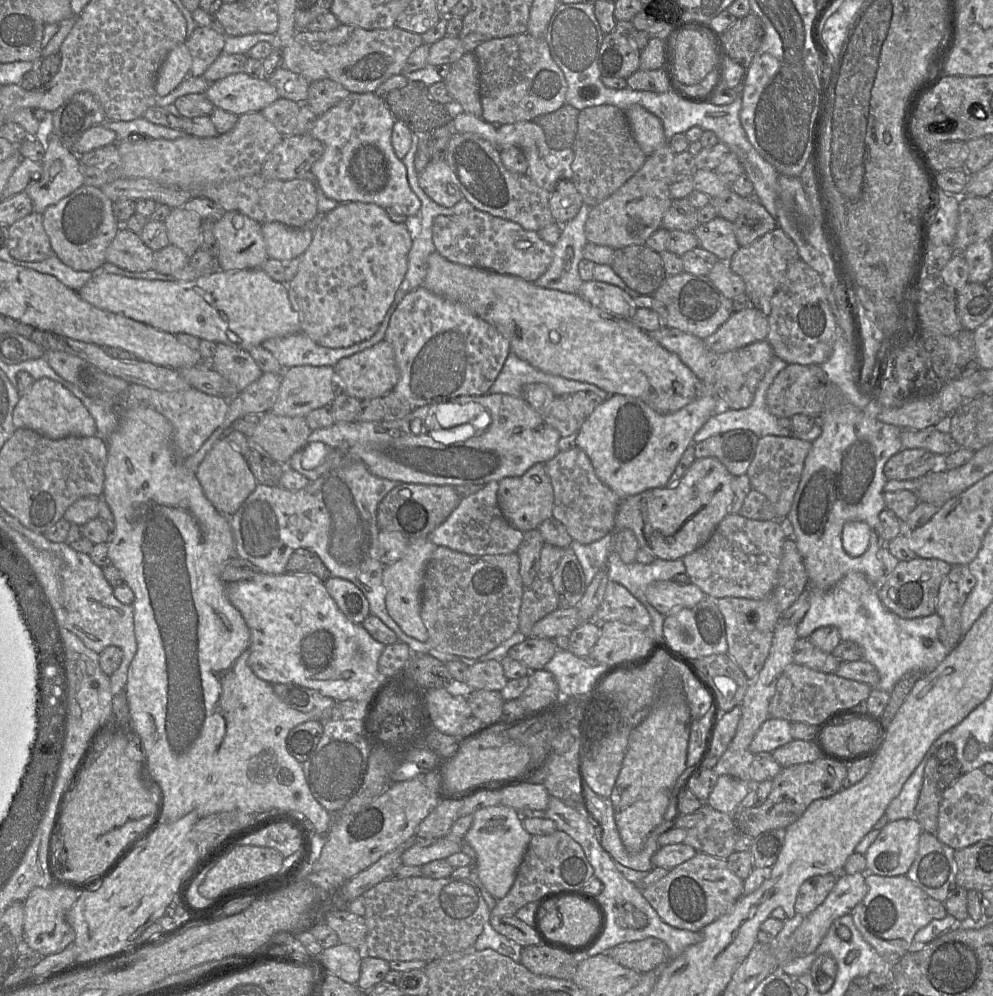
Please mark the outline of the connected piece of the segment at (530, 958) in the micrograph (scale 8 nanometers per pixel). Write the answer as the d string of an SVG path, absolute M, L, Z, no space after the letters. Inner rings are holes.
M538 944L522 948L520 963L536 975L572 980L580 957Z

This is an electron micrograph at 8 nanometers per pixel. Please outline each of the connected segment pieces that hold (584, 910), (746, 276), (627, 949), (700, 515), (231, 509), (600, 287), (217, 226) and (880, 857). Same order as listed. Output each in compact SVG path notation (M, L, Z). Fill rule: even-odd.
M563 897L556 910L541 918L540 926L552 943L579 949L594 935L598 920L597 911L589 903L577 897Z
M776 227L751 245L740 247L728 265L743 279L745 294L751 300L752 306L768 317L771 313L770 300L776 293L788 268L797 259L799 259L797 246L781 228Z
M648 937L620 943L607 954L622 966L638 973L645 973L653 971L668 958L668 946L658 938Z
M716 457L696 459L681 479L671 488L651 488L641 493L621 499L615 517L615 530L630 529L633 531L639 548L663 560L682 559L694 552L711 538L718 524L730 513L734 500L731 482L734 476Z
M226 439L212 446L197 468L196 477L206 498L219 513L228 518L240 508L258 484L246 458Z
M583 282L578 295L591 305L623 319L632 316L637 310L631 296L620 288L604 282Z
M227 211L214 222L217 267L222 271L261 268L269 258L262 224L239 211Z
M916 819L888 822L864 855L867 874L906 875L915 860L922 832Z

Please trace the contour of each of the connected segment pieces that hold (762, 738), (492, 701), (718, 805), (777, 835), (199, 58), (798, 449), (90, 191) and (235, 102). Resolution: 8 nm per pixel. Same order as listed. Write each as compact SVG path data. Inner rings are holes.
M769 717L759 728L749 745L752 754L760 752L772 753L776 748L793 740L791 722Z
M466 690L466 699L472 715L481 720L483 727L500 718L505 702L500 691L489 690Z
M718 775L717 782L705 804L722 813L733 814L739 804L753 788L752 782L746 783L729 775Z
M777 828L765 831L752 839L750 854L754 868L771 868L784 845L786 830Z
M196 27L186 40L192 58L190 75L199 77L222 54L225 35L208 27Z
M767 435L758 440L755 456L746 475L749 477L753 489L764 494L770 500L779 519L787 518L789 514L811 445L812 442L793 436Z
M82 185L49 206L42 214L42 224L53 253L76 271L93 272L106 262L106 249L123 227L113 213L113 201L99 187Z
M245 72L220 79L205 94L216 108L237 116L260 112L280 98L268 79L253 78Z

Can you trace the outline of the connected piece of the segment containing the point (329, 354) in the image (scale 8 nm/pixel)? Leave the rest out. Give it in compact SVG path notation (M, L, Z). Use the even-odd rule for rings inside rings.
M384 317L379 329L371 338L345 348L320 346L302 332L269 338L261 346L268 350L285 369L304 365L334 367L340 359L361 352L383 340L390 318Z

